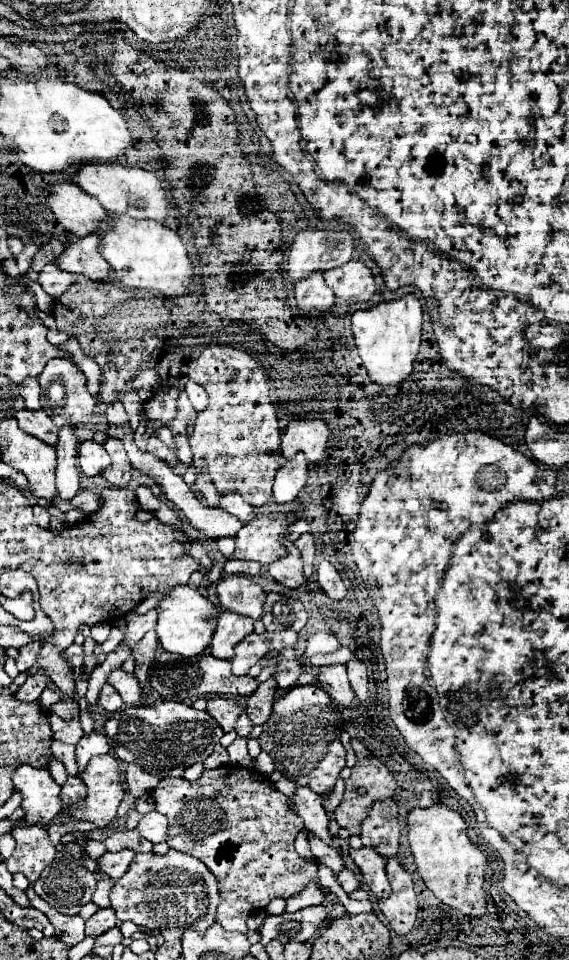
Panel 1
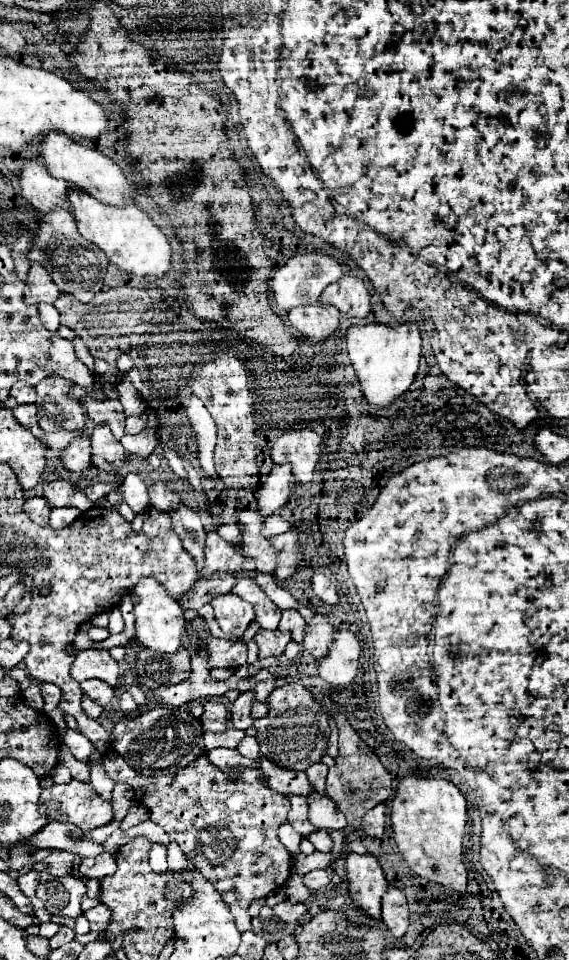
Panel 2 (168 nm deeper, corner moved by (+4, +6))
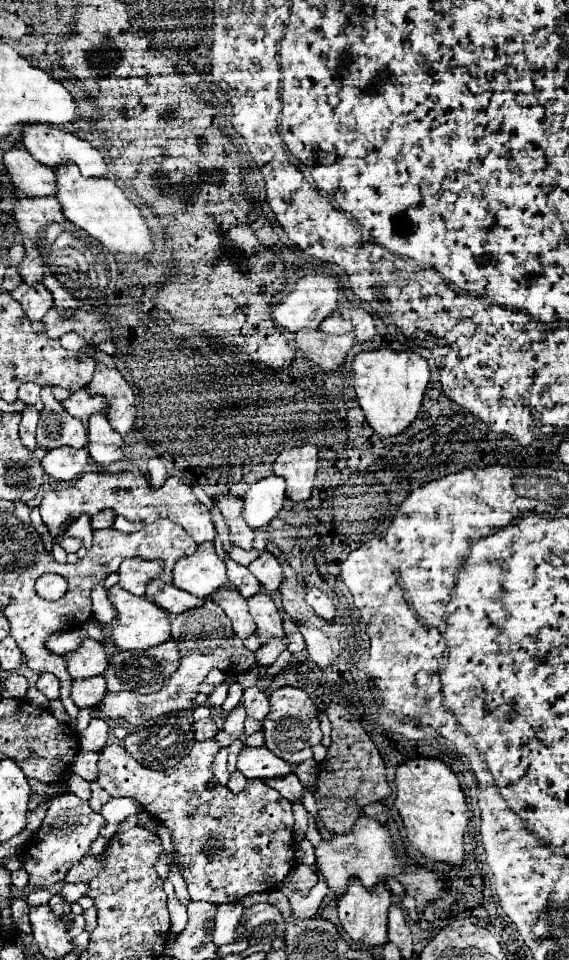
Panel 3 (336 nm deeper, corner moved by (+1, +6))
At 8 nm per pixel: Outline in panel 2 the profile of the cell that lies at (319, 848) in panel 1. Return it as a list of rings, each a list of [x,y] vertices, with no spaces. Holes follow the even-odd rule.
[[[288,796],[288,800],[292,804],[292,810],[288,812],[288,822],[292,824],[294,830],[300,832],[302,838],[308,838],[308,834],[316,832],[318,828],[312,826],[310,820],[308,820],[308,802],[306,802],[306,798],[302,798],[302,796]]]

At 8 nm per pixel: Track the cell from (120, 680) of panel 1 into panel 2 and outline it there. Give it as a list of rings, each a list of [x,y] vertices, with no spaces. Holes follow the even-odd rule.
[[[88,648],[88,650],[82,650],[76,654],[70,674],[76,682],[84,682],[88,678],[98,678],[110,686],[116,686],[118,676],[120,676],[120,668],[108,650]]]

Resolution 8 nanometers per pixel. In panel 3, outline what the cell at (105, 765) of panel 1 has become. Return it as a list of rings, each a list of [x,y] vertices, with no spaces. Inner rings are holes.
[[[63,794],[61,798],[53,798],[41,828],[33,834],[33,840],[29,840],[29,848],[23,848],[23,852],[19,852],[23,870],[29,874],[29,888],[39,890],[61,882],[69,866],[75,866],[87,854],[103,824],[103,816],[95,814],[87,800],[81,800],[75,794]]]

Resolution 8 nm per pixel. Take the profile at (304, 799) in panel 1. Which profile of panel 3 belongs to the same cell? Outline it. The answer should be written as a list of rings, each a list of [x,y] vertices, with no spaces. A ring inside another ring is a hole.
[[[243,746],[237,768],[241,774],[245,774],[249,780],[253,778],[263,778],[263,776],[287,776],[289,764],[275,754],[271,754],[265,746],[263,748],[249,748]]]

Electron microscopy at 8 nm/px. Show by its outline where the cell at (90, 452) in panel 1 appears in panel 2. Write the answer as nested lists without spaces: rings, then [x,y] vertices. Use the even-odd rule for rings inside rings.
[[[76,438],[72,440],[64,450],[62,450],[62,464],[64,468],[72,472],[84,472],[92,466],[90,462],[90,442],[86,438]]]

